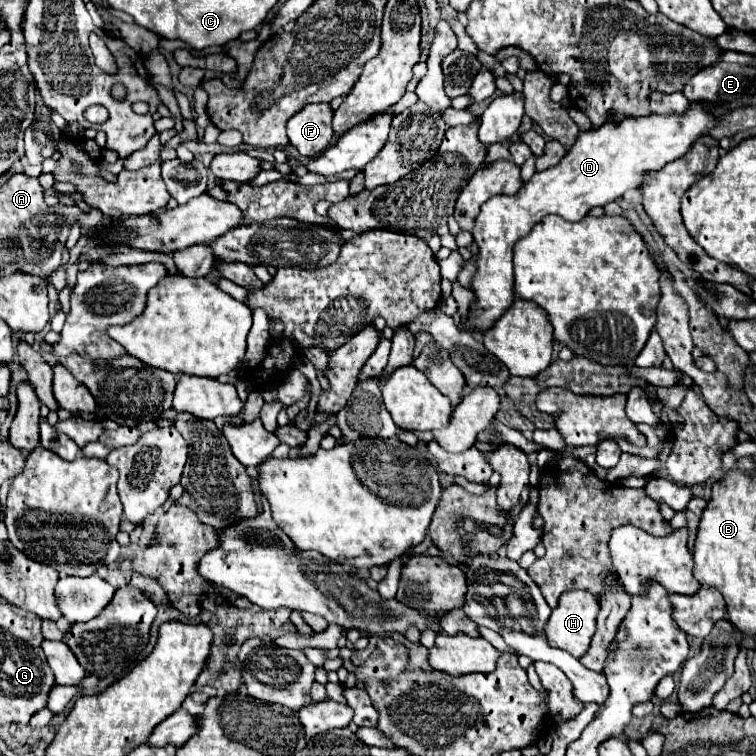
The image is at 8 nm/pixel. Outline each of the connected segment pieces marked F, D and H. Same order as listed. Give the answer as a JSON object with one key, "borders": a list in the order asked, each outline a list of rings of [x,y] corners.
{"borders":[[[[319,102],[305,106],[295,116],[289,118],[287,136],[301,156],[313,158],[331,144],[331,116],[333,110],[329,108],[329,104]]],[[[691,102],[683,114],[651,114],[645,118],[623,116],[619,122],[613,120],[615,118],[609,116],[603,126],[579,132],[575,144],[561,162],[545,172],[535,172],[517,194],[493,196],[481,206],[481,214],[471,232],[479,246],[477,272],[471,282],[477,300],[471,304],[463,328],[483,332],[513,304],[513,246],[519,238],[527,236],[543,216],[557,214],[571,222],[581,220],[591,208],[605,206],[621,198],[627,190],[637,188],[645,172],[661,170],[665,164],[683,158],[699,136],[719,124],[715,108],[703,102]]],[[[567,590],[559,598],[559,606],[551,612],[545,634],[551,646],[563,648],[575,658],[581,658],[589,650],[591,636],[595,634],[595,620],[599,614],[599,600],[589,590]]]]}

